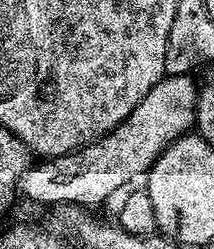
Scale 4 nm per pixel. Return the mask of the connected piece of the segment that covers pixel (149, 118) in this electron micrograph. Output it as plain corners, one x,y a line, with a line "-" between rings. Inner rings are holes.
189,75
162,77
147,95
143,95
143,103
139,103
139,107
135,107
135,111
110,133
74,153
30,164
21,176
20,196
30,197
44,207
62,203
94,207
103,204
112,193
120,194
132,177
148,174
159,154
172,141
178,141
194,128
198,86
193,85
191,78

